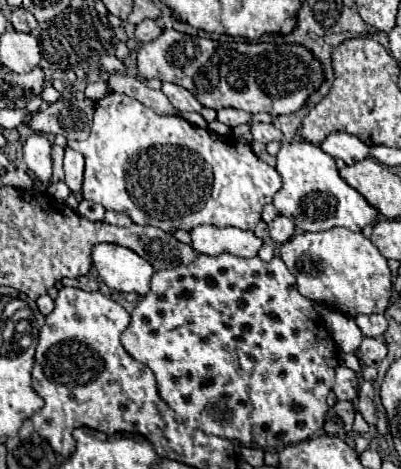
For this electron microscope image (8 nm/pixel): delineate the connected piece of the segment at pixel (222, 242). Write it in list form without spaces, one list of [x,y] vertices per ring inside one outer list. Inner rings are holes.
[[[196,226],[190,230],[190,246],[198,254],[220,256],[224,252],[234,256],[256,256],[262,240],[252,232],[238,228],[216,228],[216,226]]]

